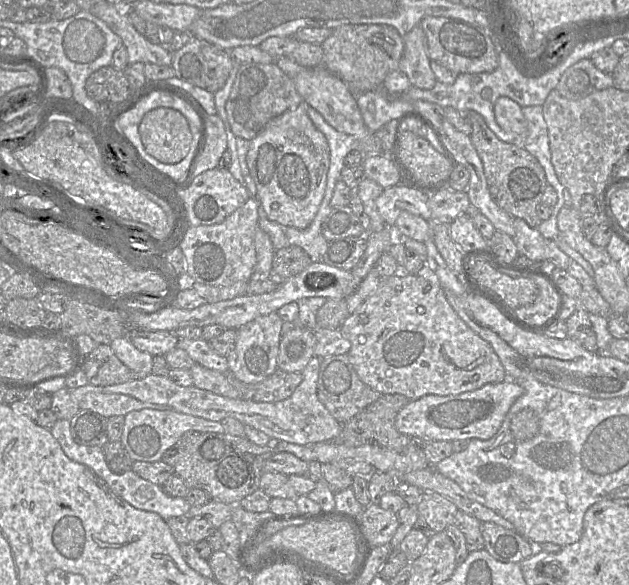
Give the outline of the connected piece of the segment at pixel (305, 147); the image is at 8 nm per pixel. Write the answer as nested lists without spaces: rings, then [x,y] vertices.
[[[302,102],[297,108],[273,118],[249,143],[247,166],[256,185],[256,198],[266,217],[283,227],[307,228],[314,219],[325,194],[330,165],[329,145],[324,134],[309,118],[308,106]]]

